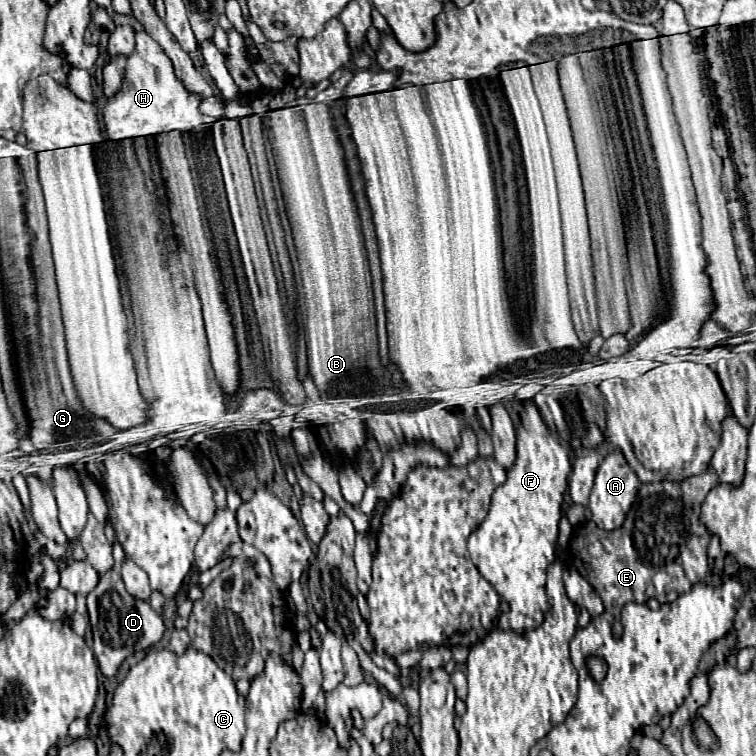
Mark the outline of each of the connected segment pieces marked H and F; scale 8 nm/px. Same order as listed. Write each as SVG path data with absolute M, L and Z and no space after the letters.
M145 31L137 33L135 51L127 57L125 81L119 93L107 101L103 109L105 135L109 139L129 139L129 137L149 137L165 131L183 131L199 127L201 123L213 123L209 115L199 111L203 97L189 91L183 81L175 75L171 59L163 53L159 43L151 39Z
M533 401L523 403L521 411L521 427L523 433L517 437L517 459L515 465L507 471L507 481L499 485L491 497L489 515L485 521L471 533L469 537L469 553L471 561L479 569L479 573L497 589L503 601L509 603L511 611L497 619L497 627L515 627L515 631L523 631L523 627L539 627L549 611L549 599L545 593L545 571L547 565L555 559L555 545L559 537L559 521L563 517L561 505L567 489L567 475L571 471L567 447L559 443L555 435L547 429Z

